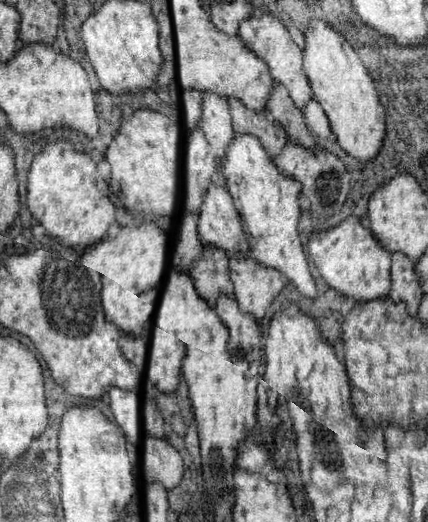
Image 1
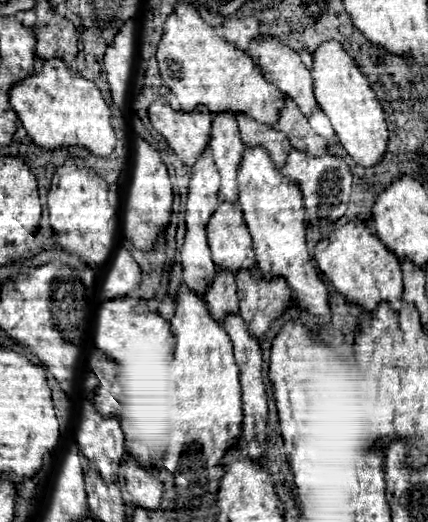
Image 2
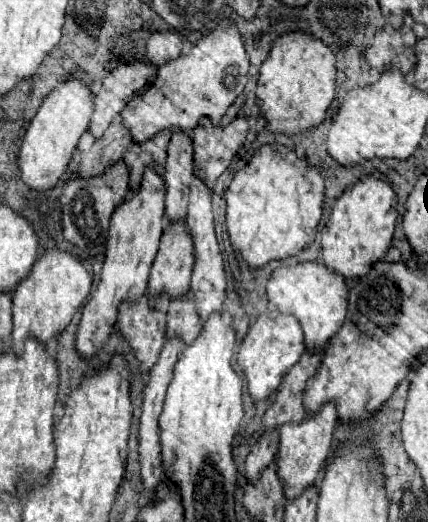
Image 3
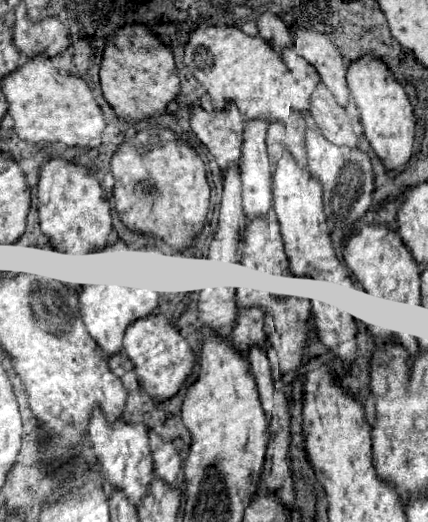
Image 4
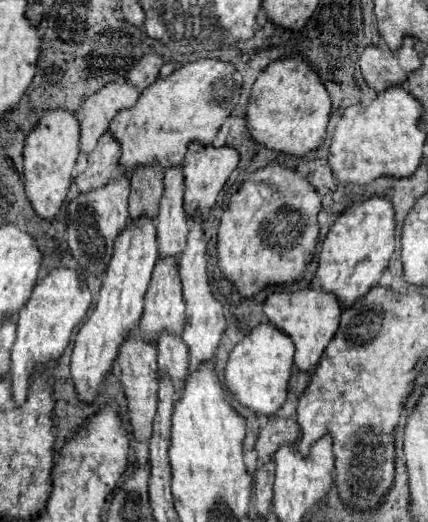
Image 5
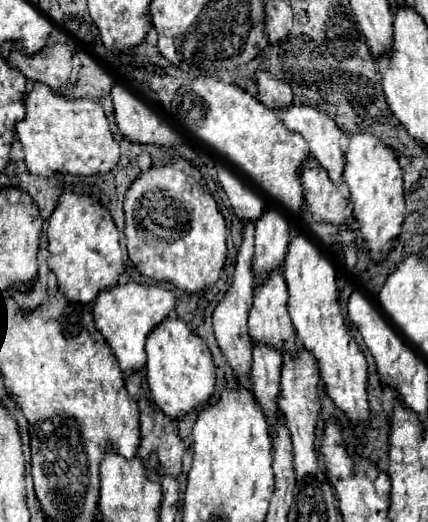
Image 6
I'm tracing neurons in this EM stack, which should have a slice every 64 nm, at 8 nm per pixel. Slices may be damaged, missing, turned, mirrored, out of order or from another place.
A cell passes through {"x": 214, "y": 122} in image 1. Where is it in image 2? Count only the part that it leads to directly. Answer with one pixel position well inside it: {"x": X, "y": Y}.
{"x": 225, "y": 144}

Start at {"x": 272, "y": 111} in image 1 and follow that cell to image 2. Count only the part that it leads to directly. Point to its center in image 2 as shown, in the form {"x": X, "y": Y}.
{"x": 290, "y": 121}

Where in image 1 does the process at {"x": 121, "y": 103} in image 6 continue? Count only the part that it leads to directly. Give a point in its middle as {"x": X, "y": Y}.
{"x": 122, "y": 42}

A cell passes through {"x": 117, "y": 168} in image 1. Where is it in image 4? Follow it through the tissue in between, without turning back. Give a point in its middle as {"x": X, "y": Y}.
{"x": 162, "y": 190}

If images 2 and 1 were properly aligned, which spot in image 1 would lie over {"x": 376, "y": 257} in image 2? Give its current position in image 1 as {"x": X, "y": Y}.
{"x": 369, "y": 263}

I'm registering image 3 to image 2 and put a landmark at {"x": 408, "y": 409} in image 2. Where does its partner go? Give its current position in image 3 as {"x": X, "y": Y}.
{"x": 6, "y": 419}

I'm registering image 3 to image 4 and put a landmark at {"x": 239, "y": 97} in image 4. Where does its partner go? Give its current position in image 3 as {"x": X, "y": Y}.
{"x": 192, "y": 123}

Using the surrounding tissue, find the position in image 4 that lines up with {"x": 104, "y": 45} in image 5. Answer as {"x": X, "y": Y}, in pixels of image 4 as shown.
{"x": 320, "y": 1}

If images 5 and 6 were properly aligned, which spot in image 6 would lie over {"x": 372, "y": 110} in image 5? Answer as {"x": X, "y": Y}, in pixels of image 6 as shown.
{"x": 65, "y": 98}

